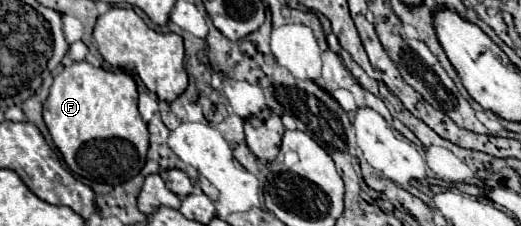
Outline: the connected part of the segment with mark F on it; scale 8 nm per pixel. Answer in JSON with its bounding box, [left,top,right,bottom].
[43,61,149,185]

